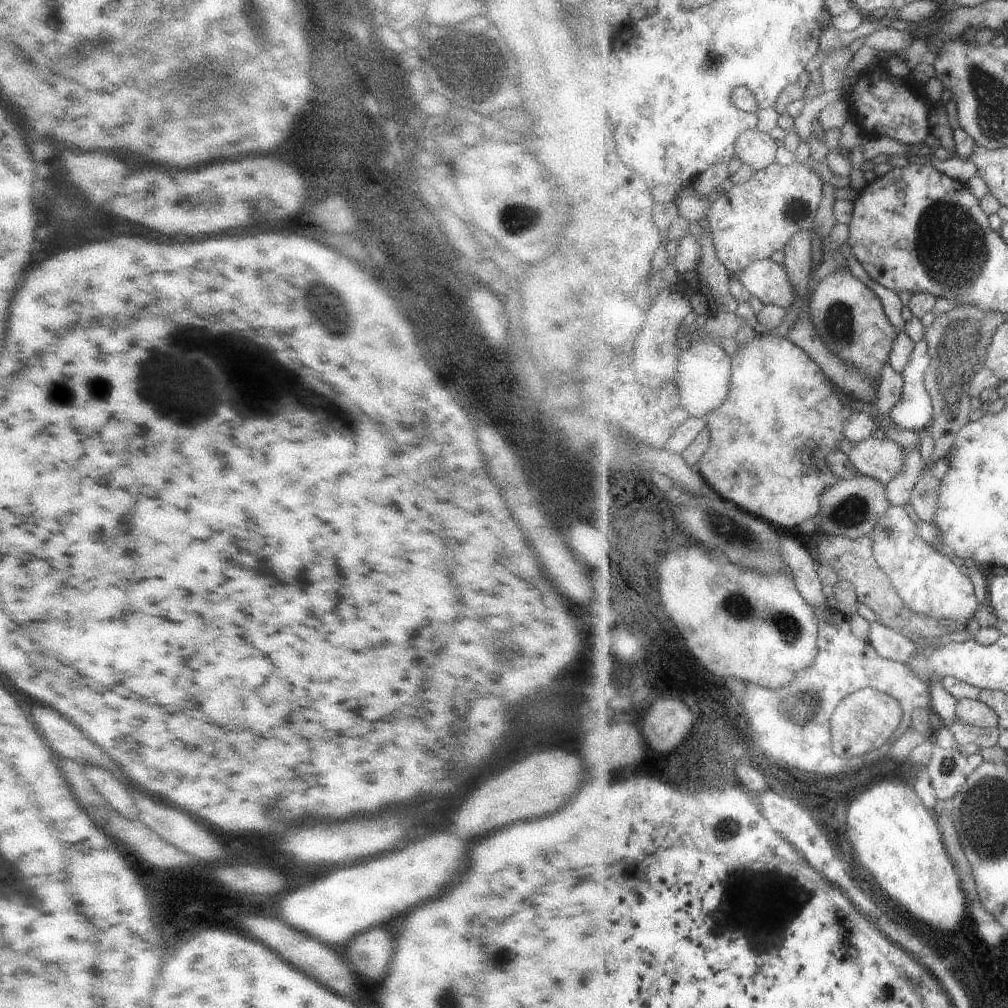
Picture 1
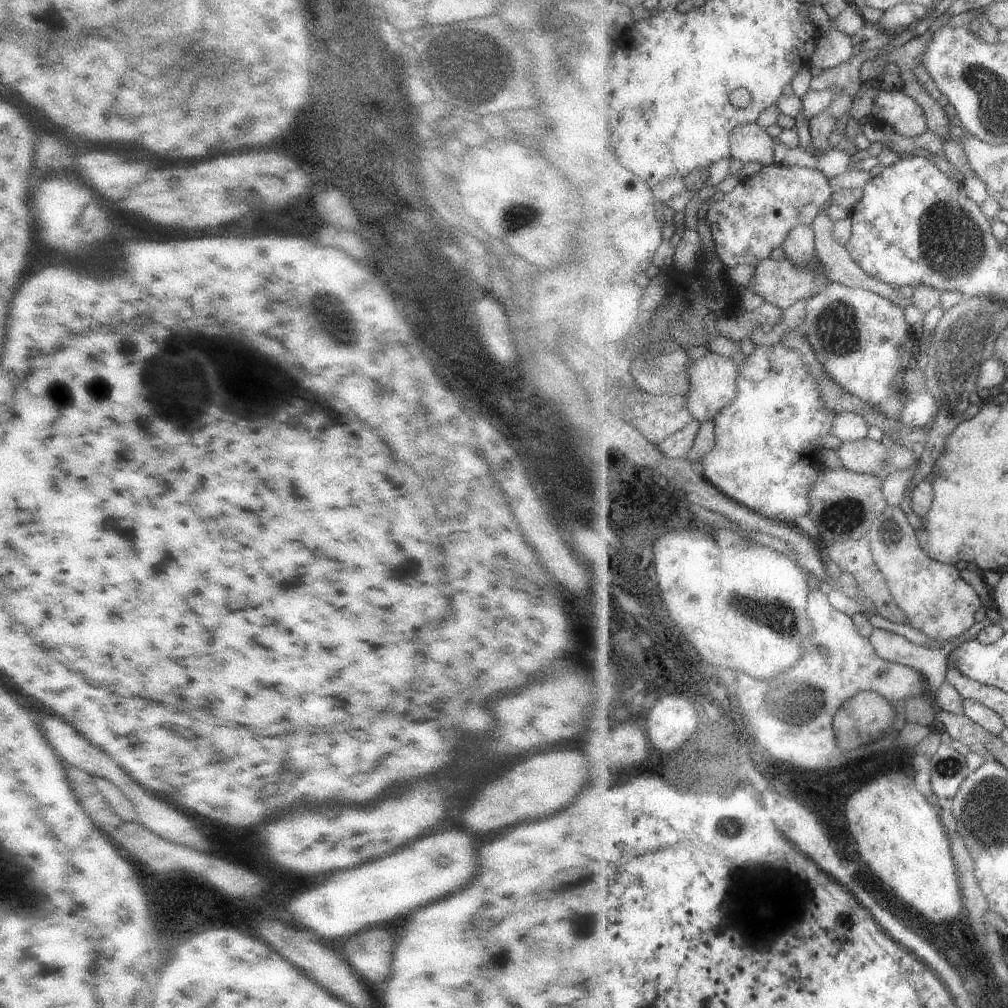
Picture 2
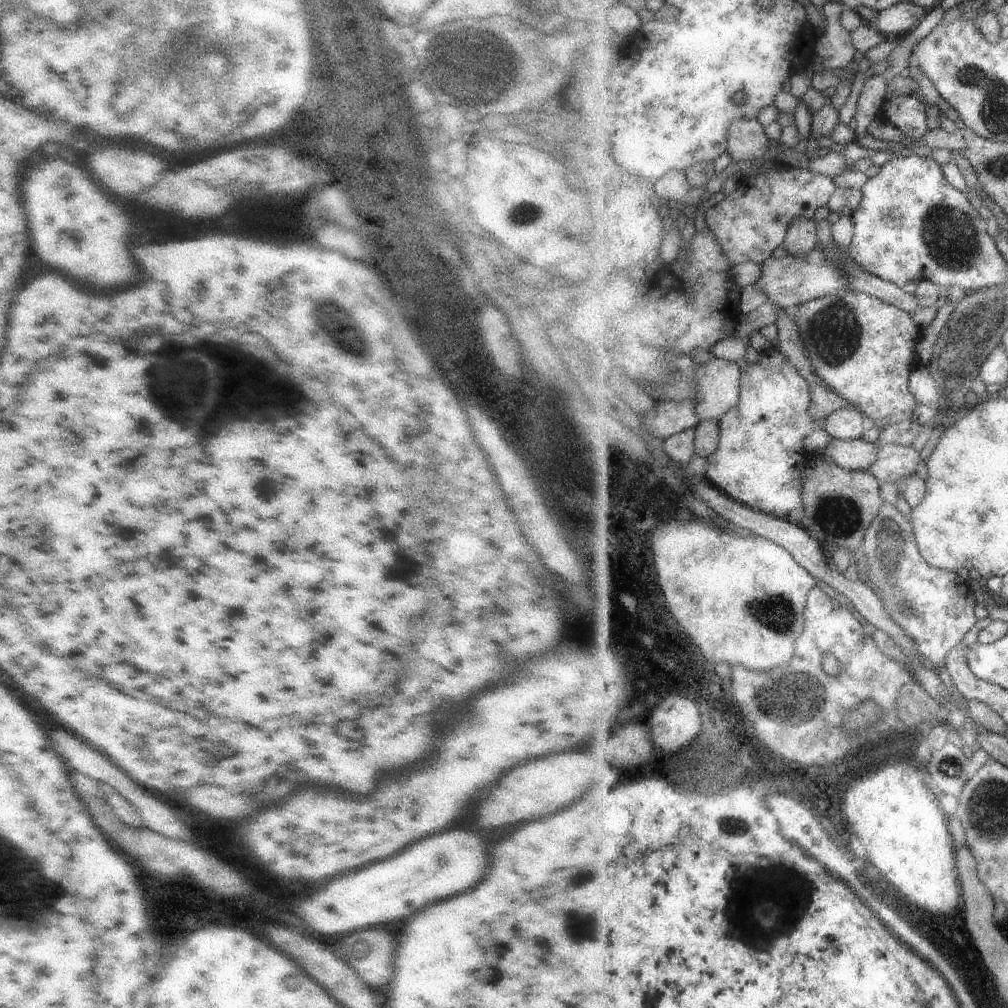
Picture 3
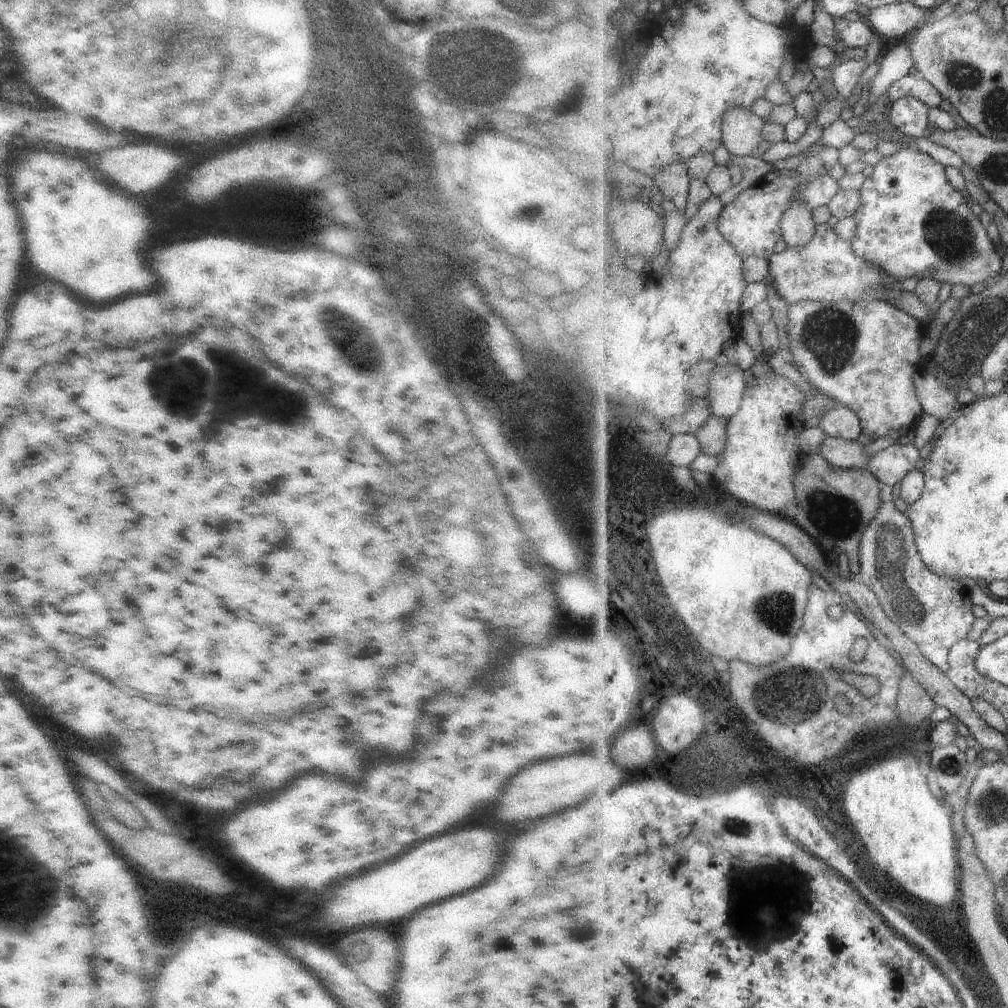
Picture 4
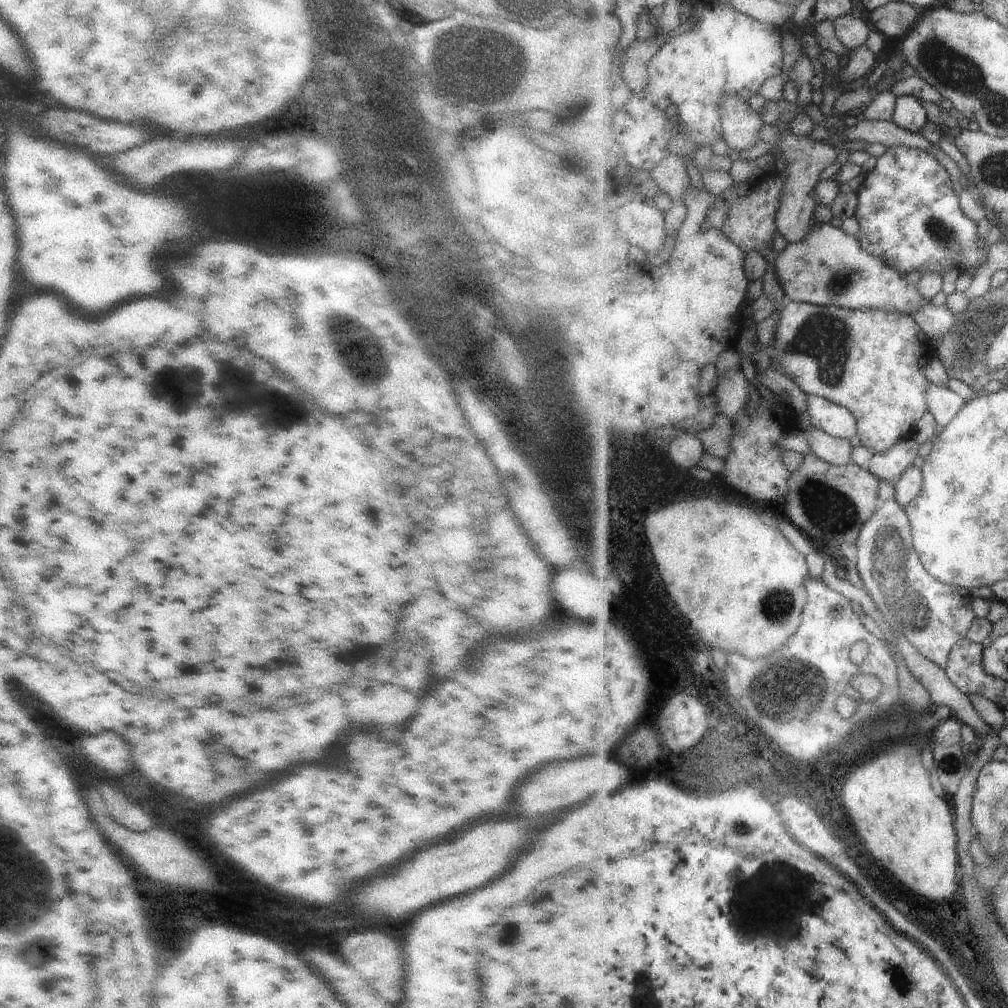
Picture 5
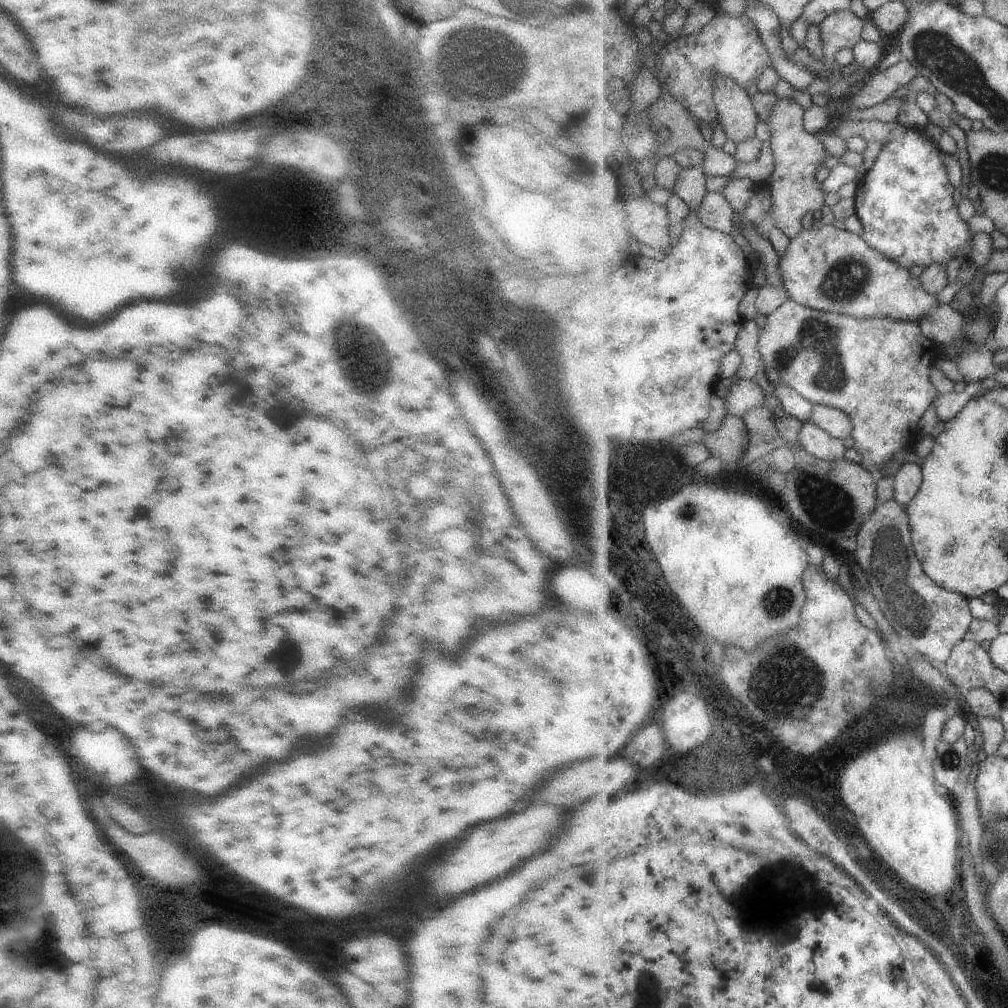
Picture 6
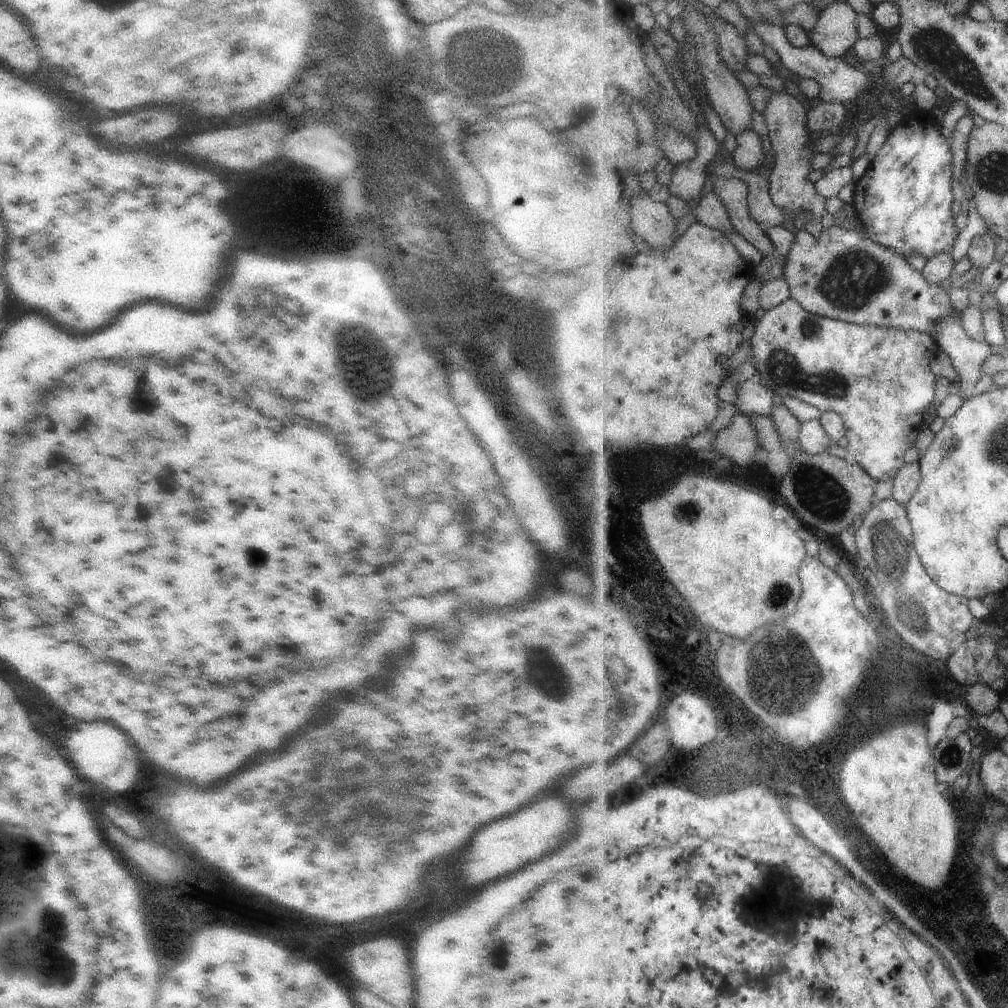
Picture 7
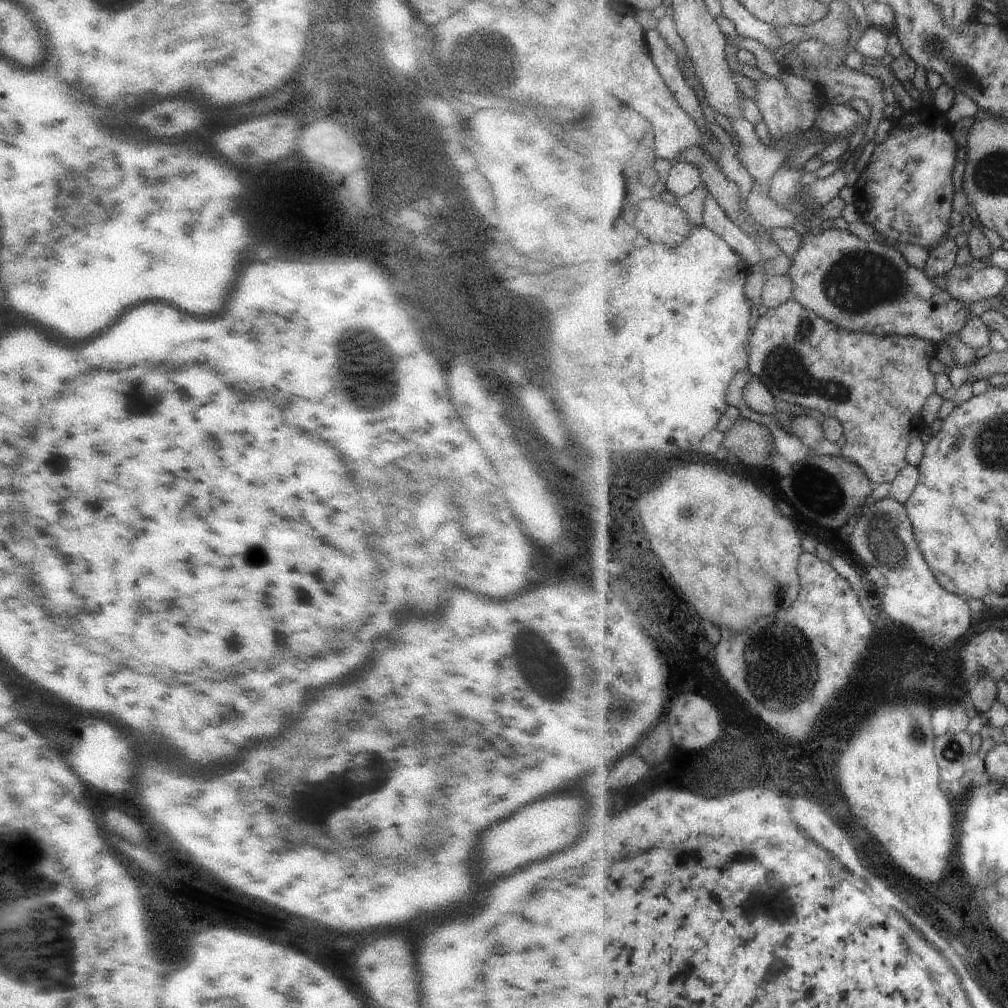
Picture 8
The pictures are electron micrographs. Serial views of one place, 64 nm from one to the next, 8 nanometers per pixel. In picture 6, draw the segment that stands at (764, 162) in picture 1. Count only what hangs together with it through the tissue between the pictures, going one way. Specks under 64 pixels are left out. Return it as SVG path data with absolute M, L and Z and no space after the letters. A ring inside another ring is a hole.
M717 78L713 88L714 103L726 136L736 144L755 137L759 116L745 88L731 78Z

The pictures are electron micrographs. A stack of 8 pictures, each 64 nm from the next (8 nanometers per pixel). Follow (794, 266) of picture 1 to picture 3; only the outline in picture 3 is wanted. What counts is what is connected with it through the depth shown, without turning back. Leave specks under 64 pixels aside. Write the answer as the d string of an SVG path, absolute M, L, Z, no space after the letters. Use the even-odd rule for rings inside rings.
M795 219L789 227L784 247L792 255L805 256L818 244L818 224L814 219Z

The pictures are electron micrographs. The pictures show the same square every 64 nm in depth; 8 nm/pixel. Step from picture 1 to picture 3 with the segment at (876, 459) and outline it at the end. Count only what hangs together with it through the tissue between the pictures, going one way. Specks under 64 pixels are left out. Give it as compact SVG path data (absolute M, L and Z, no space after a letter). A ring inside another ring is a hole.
M833 439L822 456L831 457L831 462L851 471L869 471L880 450L874 443L861 439Z

